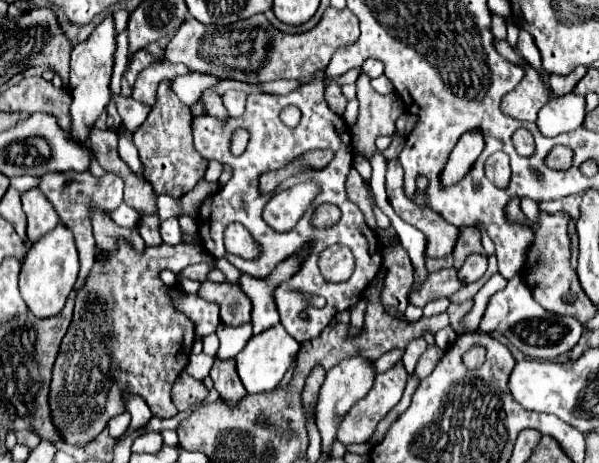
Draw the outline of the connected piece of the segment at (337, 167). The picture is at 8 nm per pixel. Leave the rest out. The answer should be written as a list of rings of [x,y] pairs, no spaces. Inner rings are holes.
[[[314,81],[308,85],[302,85],[298,91],[290,93],[290,95],[248,95],[246,101],[246,111],[240,117],[226,117],[226,119],[218,119],[212,115],[200,115],[194,117],[192,121],[192,135],[194,135],[194,147],[196,151],[208,159],[208,161],[218,161],[224,167],[232,169],[232,177],[230,181],[214,195],[210,195],[204,203],[202,203],[202,211],[198,213],[198,235],[202,239],[202,247],[212,255],[212,257],[226,257],[228,261],[232,261],[232,265],[236,265],[240,271],[258,277],[258,279],[266,279],[278,263],[296,257],[302,249],[310,249],[312,257],[308,257],[308,271],[298,271],[296,275],[292,275],[288,281],[280,283],[274,289],[274,301],[276,307],[280,311],[280,323],[284,325],[284,329],[296,339],[296,341],[308,341],[320,335],[320,331],[332,321],[332,317],[338,311],[350,309],[352,305],[356,305],[362,297],[362,291],[366,289],[366,285],[374,279],[374,275],[378,273],[380,265],[382,265],[382,247],[374,235],[372,229],[368,229],[362,211],[346,197],[344,191],[344,181],[346,175],[352,167],[352,139],[350,139],[350,131],[344,123],[342,117],[338,117],[334,111],[330,111],[330,107],[324,101],[324,83],[322,81]],[[286,105],[296,105],[302,111],[302,121],[298,127],[286,127],[278,115]],[[244,117],[268,117],[268,119],[244,119]],[[234,129],[246,129],[250,133],[250,143],[248,149],[240,155],[240,157],[232,157],[228,151],[228,141]],[[310,149],[332,149],[334,151],[334,159],[328,167],[320,169],[320,171],[306,171],[298,177],[292,177],[288,181],[284,181],[276,191],[284,191],[294,187],[296,183],[304,183],[310,181],[312,175],[316,175],[316,185],[318,185],[318,195],[316,195],[316,203],[334,203],[342,209],[342,217],[334,227],[328,227],[324,231],[316,231],[310,227],[310,215],[312,211],[306,211],[302,215],[302,221],[296,223],[294,229],[286,231],[286,233],[278,233],[272,227],[268,227],[262,219],[262,211],[264,205],[268,203],[268,197],[262,197],[258,193],[258,177],[266,171],[272,169],[282,169],[284,165],[288,165],[294,157],[298,157],[304,151]],[[230,223],[242,223],[250,235],[254,237],[254,241],[260,247],[260,257],[256,259],[242,259],[238,255],[228,255],[224,251],[224,229]],[[364,225],[366,225],[366,235],[364,235]],[[334,243],[340,245],[348,245],[354,253],[356,259],[356,271],[352,273],[352,277],[344,283],[328,283],[318,269],[318,253]],[[296,291],[304,291],[304,293],[312,293],[312,295],[322,295],[328,303],[324,305],[324,309],[310,309]],[[308,311],[308,317],[302,319],[300,313]]]

